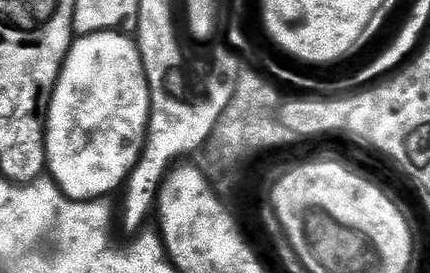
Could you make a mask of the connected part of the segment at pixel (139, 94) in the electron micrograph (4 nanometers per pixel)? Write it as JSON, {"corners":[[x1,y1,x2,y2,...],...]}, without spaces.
{"corners":[[115,30,77,37,64,58,60,79,46,107,44,147,48,157,47,173,61,192,74,201,88,202,111,196,127,183,128,175,139,162,151,117,152,97,148,91,140,47,135,41,129,35,127,38,124,32]]}

